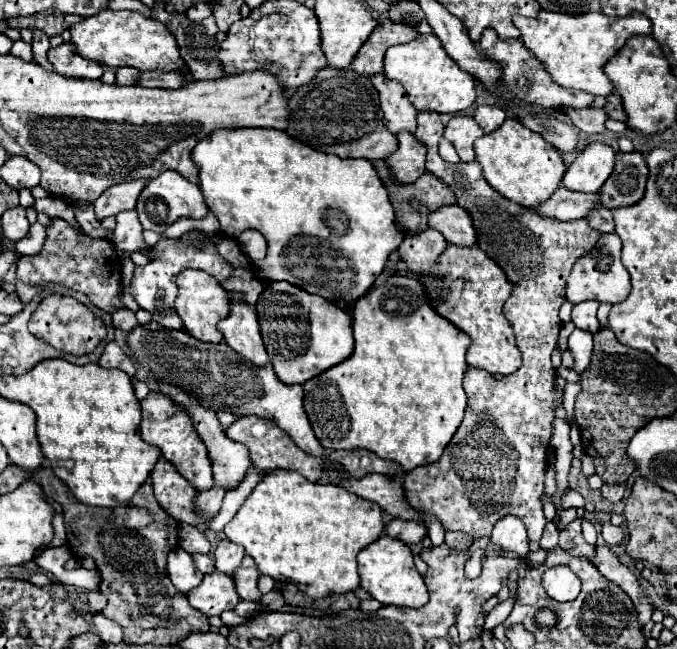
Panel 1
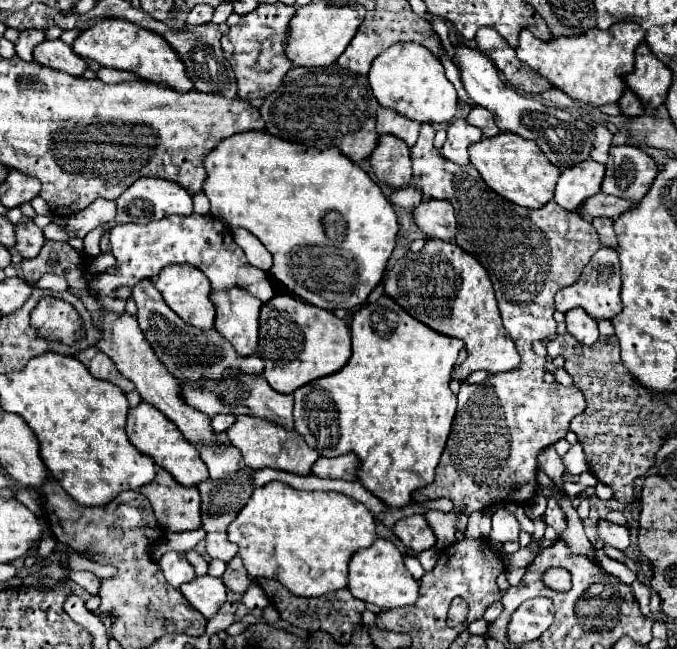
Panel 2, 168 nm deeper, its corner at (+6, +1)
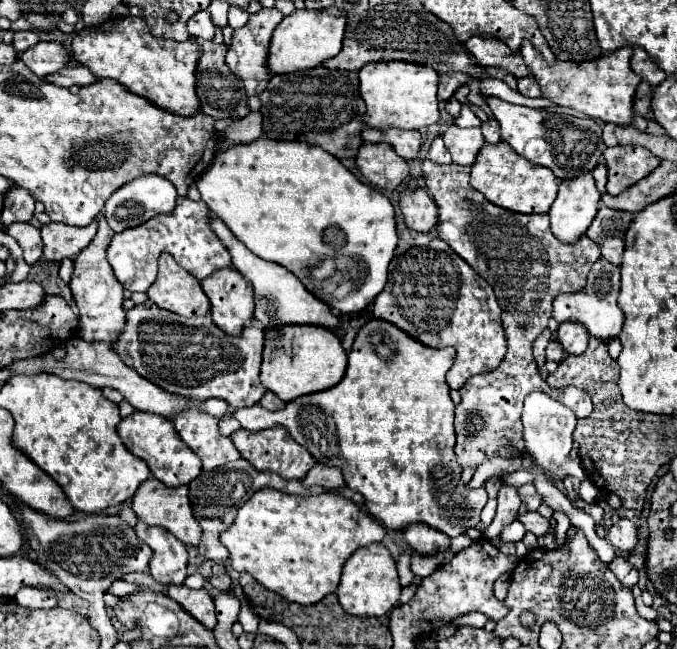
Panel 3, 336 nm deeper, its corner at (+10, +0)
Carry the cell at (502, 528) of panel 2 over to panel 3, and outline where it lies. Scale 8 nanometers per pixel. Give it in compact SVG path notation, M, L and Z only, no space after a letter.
M502 483L500 487L500 493L498 493L498 511L496 511L496 517L492 521L492 525L486 529L486 539L496 539L500 537L500 531L504 525L512 523L518 515L518 509L520 509L520 495L518 495L518 489L512 487L512 485L506 485Z

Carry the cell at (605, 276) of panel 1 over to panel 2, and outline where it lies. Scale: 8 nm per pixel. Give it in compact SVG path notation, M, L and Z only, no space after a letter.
M602 246L590 258L590 262L586 264L586 268L582 270L582 276L574 284L558 290L556 310L568 312L570 308L576 308L576 306L584 308L596 320L600 320L600 318L610 320L612 316L616 316L622 310L622 302L620 302L620 264L618 264L618 252L616 250Z

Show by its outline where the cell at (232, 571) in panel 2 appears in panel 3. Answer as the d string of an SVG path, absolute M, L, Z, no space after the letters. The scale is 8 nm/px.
M220 573L220 575L210 575L208 577L208 583L218 589L218 591L228 591L232 587L232 581L228 577L228 573Z

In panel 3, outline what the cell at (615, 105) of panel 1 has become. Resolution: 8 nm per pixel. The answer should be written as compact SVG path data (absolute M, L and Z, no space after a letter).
M642 81L638 85L636 99L634 99L634 113L646 117L648 111L650 111L650 101L652 101L652 85L646 83L646 81Z

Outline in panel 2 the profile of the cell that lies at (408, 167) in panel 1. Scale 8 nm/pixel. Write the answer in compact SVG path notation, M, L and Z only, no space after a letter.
M384 134L378 140L376 150L370 156L370 164L374 174L380 182L392 188L406 188L412 178L412 162L410 162L410 148L402 144L396 136Z

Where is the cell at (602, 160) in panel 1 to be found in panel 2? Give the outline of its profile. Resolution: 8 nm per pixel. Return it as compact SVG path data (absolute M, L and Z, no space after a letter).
M584 160L574 168L566 168L558 178L554 202L558 202L564 210L574 212L586 198L594 196L600 190L602 178L604 166L594 160Z

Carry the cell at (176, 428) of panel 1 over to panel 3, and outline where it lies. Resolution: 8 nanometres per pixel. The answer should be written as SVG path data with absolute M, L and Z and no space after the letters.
M134 411L132 415L128 415L126 419L122 419L118 423L118 435L122 439L122 443L126 445L126 449L140 457L142 461L148 463L152 475L162 481L168 487L180 487L180 485L188 485L194 477L198 477L198 473L202 471L200 459L196 457L196 453L192 449L188 449L180 437L174 431L174 425L170 419L162 417L162 415L152 415L152 413L142 413L142 411Z

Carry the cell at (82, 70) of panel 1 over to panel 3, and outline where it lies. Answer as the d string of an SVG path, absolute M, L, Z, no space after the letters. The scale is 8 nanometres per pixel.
M38 41L30 49L26 49L20 59L26 63L26 67L36 73L38 77L46 77L62 67L68 65L68 53L64 51L62 45L58 43L48 43L48 41Z

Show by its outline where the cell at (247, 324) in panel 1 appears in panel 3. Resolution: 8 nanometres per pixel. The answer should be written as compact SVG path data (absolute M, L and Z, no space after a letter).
M234 267L218 269L200 283L210 299L212 321L222 331L240 335L242 325L254 317L252 285Z

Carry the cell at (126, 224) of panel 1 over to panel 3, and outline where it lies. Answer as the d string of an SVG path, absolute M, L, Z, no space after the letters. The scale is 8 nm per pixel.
M178 197L174 211L162 213L138 227L116 233L108 247L108 261L122 287L128 291L146 291L156 279L158 257L162 251L170 253L176 259L176 263L188 273L192 273L196 279L204 279L216 269L232 267L230 253L224 249L220 239L208 227L206 215L208 209L202 201Z

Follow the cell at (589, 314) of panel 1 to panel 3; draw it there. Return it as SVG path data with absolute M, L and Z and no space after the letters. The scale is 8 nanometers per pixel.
M562 323L558 327L558 341L562 343L564 351L570 355L582 355L588 347L588 339L590 335L578 323Z

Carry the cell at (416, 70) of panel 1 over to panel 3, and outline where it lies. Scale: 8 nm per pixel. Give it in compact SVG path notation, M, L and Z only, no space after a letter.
M380 61L364 65L358 73L360 97L366 103L364 123L372 129L422 129L440 119L438 111L438 73L432 67L404 63L404 61Z

